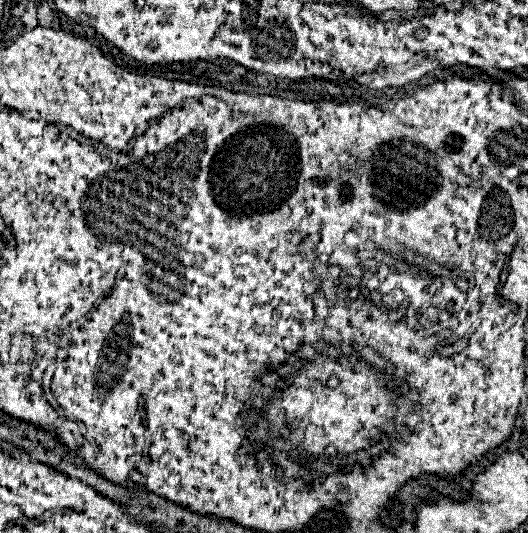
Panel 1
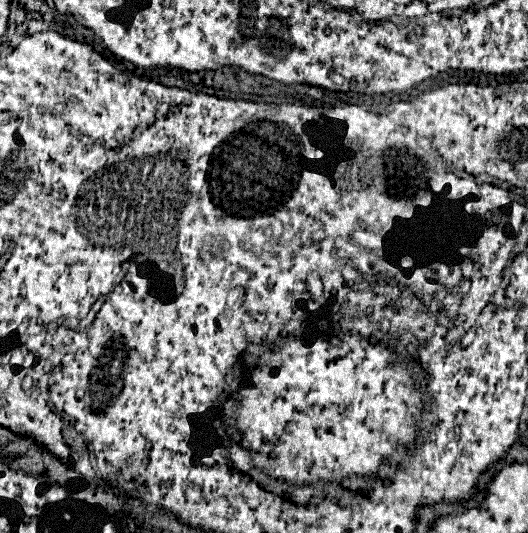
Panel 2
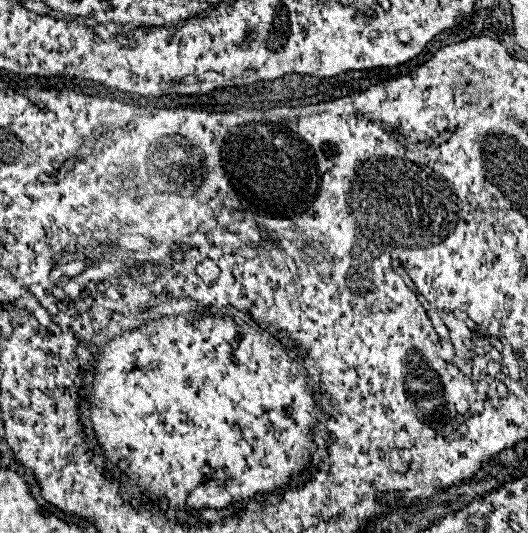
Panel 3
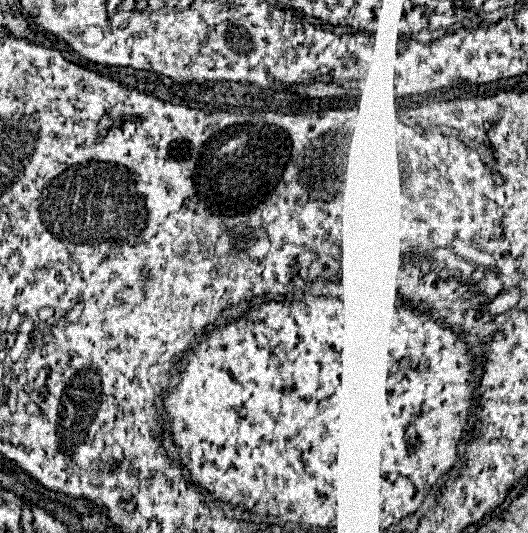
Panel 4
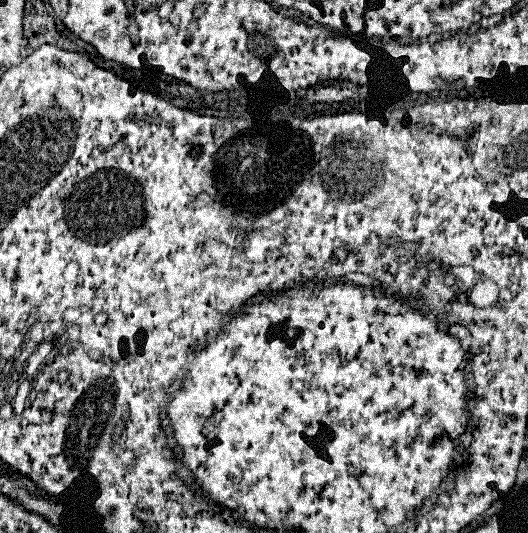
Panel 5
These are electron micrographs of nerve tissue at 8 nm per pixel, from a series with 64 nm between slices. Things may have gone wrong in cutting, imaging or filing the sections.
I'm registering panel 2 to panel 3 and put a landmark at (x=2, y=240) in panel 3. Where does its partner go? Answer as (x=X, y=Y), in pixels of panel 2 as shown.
(x=525, y=240)

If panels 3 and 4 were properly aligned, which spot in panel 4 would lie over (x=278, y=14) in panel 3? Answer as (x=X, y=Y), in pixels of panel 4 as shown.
(x=234, y=13)

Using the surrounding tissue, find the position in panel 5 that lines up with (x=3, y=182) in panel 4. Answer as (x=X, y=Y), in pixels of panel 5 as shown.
(x=30, y=184)

